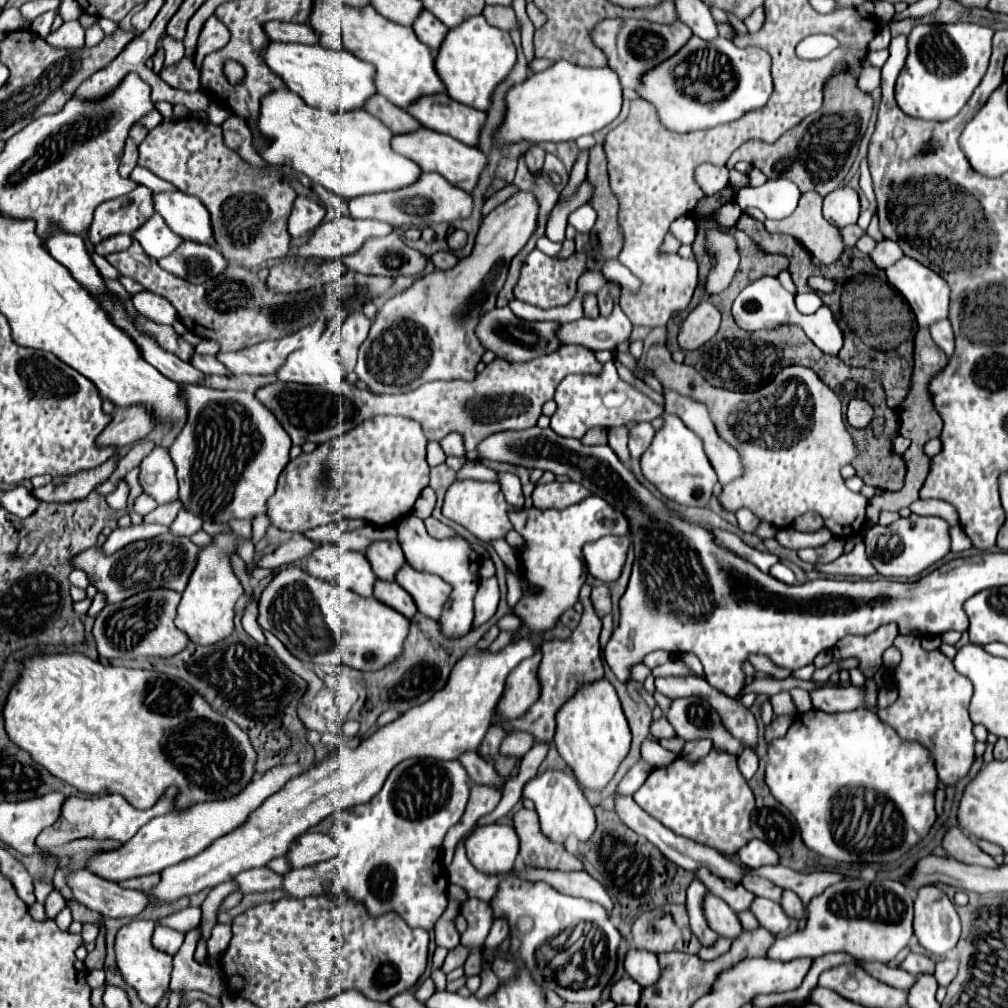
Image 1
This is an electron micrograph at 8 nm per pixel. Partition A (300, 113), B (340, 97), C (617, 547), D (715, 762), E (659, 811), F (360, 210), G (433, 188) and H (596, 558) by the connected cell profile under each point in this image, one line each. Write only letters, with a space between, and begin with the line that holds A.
A
B
C H
D E
F G

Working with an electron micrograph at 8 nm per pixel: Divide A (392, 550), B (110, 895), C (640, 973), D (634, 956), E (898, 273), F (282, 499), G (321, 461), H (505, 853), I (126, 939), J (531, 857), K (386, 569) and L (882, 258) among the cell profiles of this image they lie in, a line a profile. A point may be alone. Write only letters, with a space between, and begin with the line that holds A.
A K
B
C D
E
F G
H
I
J
L

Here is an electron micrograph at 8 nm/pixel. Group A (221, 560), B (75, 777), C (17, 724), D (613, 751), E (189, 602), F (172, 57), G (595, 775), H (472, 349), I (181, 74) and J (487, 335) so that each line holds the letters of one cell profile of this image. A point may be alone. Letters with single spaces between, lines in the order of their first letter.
A E
B C
D G
F
H
I
J

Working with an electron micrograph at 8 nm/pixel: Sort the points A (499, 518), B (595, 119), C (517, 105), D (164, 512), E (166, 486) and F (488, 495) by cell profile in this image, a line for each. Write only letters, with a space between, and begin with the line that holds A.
A F
B C
D
E

